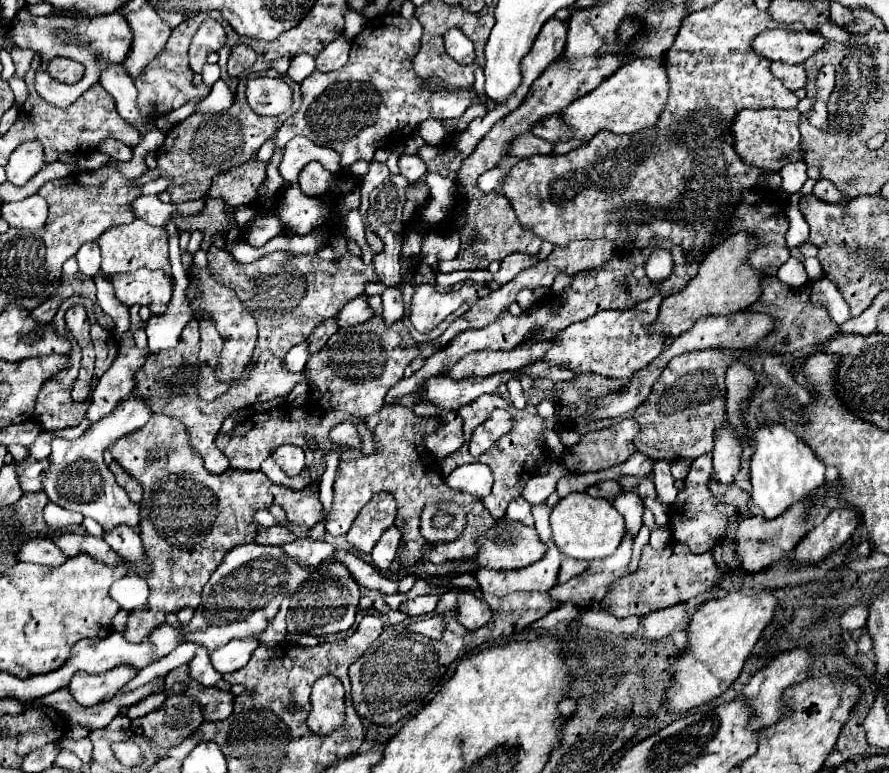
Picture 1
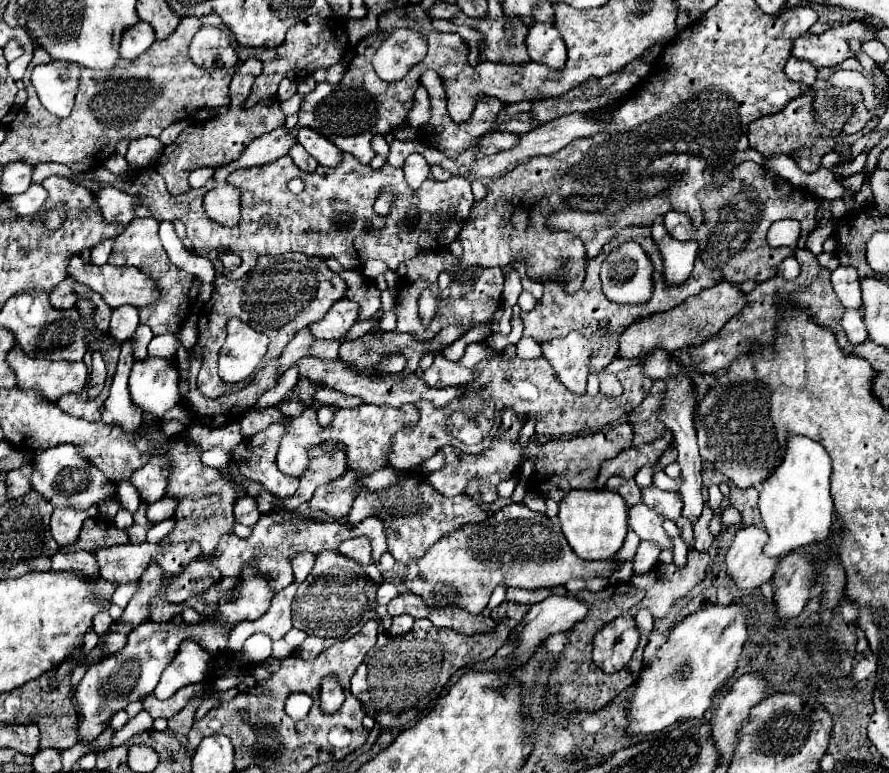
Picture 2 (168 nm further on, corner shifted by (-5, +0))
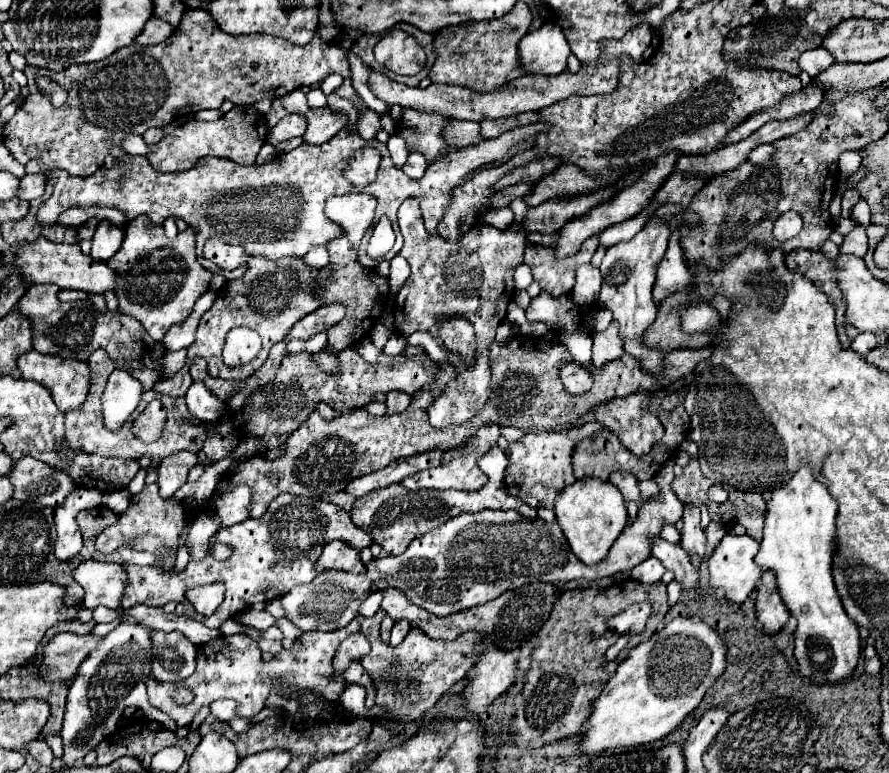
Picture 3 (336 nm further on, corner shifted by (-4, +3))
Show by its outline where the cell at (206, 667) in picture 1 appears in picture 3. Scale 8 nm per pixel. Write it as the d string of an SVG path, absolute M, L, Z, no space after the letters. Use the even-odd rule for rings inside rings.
M152 632L152 676L158 682L180 682L194 674L198 648L182 632Z

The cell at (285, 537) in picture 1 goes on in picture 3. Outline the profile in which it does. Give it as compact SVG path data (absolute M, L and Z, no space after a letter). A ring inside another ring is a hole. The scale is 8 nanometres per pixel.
M280 494L272 500L270 508L262 518L248 518L240 524L220 528L212 538L208 552L202 560L190 558L188 566L180 572L174 568L162 568L160 564L136 566L122 564L128 574L128 586L124 588L124 598L120 598L120 610L128 612L136 604L162 608L166 602L176 600L186 606L186 616L204 622L206 618L196 614L194 606L186 602L186 590L210 582L226 584L226 598L218 610L210 616L210 628L220 628L228 618L238 616L242 610L250 608L254 602L268 602L284 596L290 588L298 584L308 584L316 576L316 562L322 554L322 548L330 540L342 540L356 550L372 546L372 536L352 524L346 510L336 504L328 504L314 498L302 498L292 494ZM216 542L228 544L232 554L228 560L216 560L212 556L212 546Z

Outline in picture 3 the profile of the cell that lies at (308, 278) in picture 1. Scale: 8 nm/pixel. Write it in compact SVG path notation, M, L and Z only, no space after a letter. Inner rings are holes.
M284 256L278 260L268 260L268 258L252 258L250 268L246 274L238 280L228 280L216 296L216 302L212 308L202 316L200 326L196 330L196 340L188 348L188 360L186 366L176 372L172 378L160 380L154 384L156 392L168 394L168 396L184 396L188 386L192 384L192 378L188 374L190 364L194 358L204 356L208 360L208 372L212 378L224 378L224 380L246 380L250 374L254 374L268 358L268 350L286 338L288 330L304 316L308 316L312 310L320 308L320 298L314 292L314 284L318 278L318 268L312 268L304 262L302 256ZM232 326L248 326L256 330L262 336L262 350L254 358L254 362L244 364L240 368L226 368L222 362L222 346L226 340L226 332Z

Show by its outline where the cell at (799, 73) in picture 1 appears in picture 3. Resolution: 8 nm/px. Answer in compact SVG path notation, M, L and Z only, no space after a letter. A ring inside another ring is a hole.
M814 48L814 50L806 50L800 60L798 60L800 68L804 72L808 72L812 78L818 76L820 72L824 72L828 66L834 64L834 58L828 54L828 50L824 48Z

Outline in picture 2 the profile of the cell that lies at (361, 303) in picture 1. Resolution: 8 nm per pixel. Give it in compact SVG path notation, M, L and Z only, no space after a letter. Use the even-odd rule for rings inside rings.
M341 299L327 311L321 321L309 325L309 331L315 339L339 339L357 321L357 313L359 309L355 301Z

